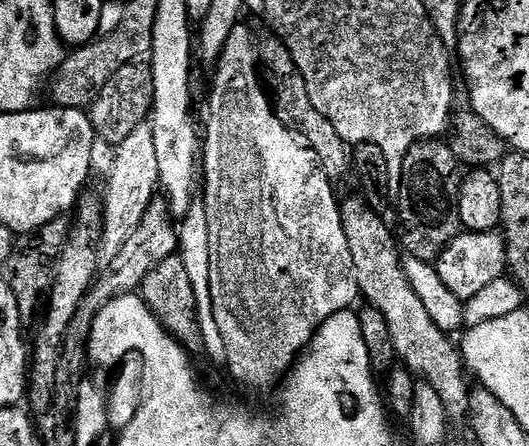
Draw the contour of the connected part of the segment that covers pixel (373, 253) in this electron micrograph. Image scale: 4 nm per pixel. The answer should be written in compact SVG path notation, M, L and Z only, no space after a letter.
M365 199L341 201L342 225L348 238L348 250L352 250L352 262L356 266L359 293L366 296L365 303L384 314L391 331L392 345L397 359L414 373L415 377L425 378L440 394L446 407L447 417L465 417L470 411L471 385L466 385L468 369L464 363L459 345L454 344L444 330L436 326L429 317L428 310L417 297L416 290L402 268L400 244L390 233L383 217Z

